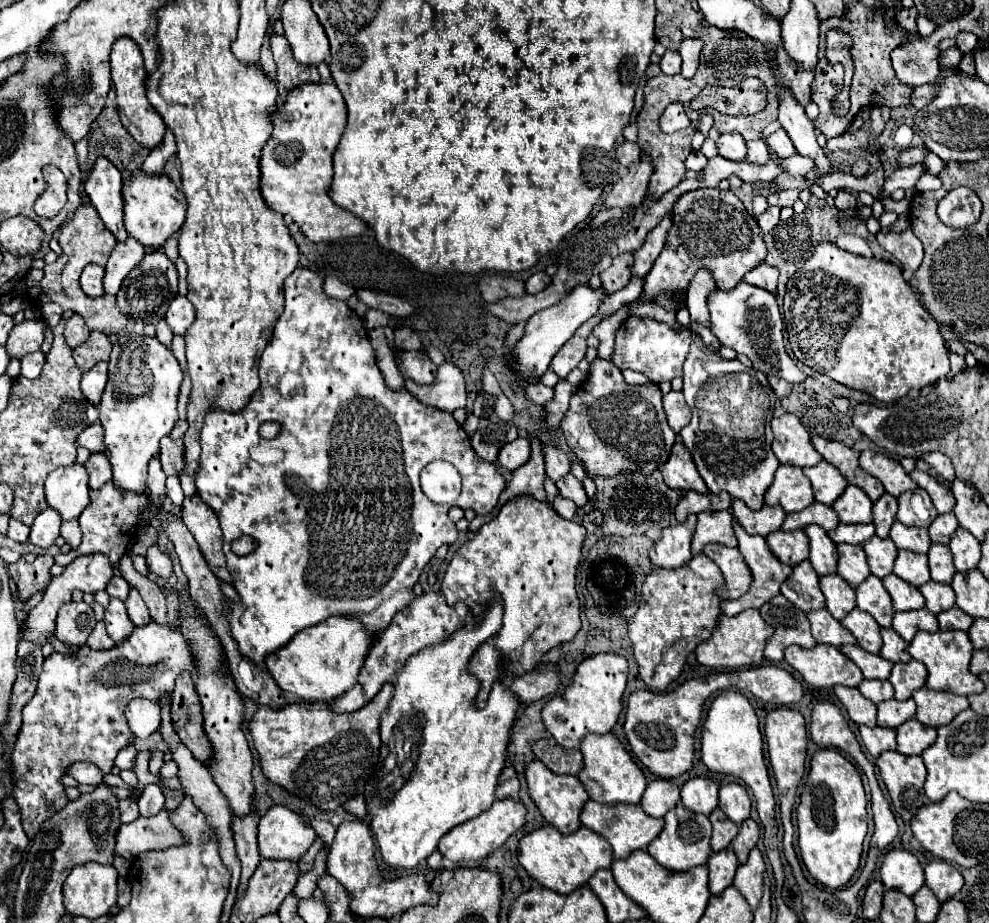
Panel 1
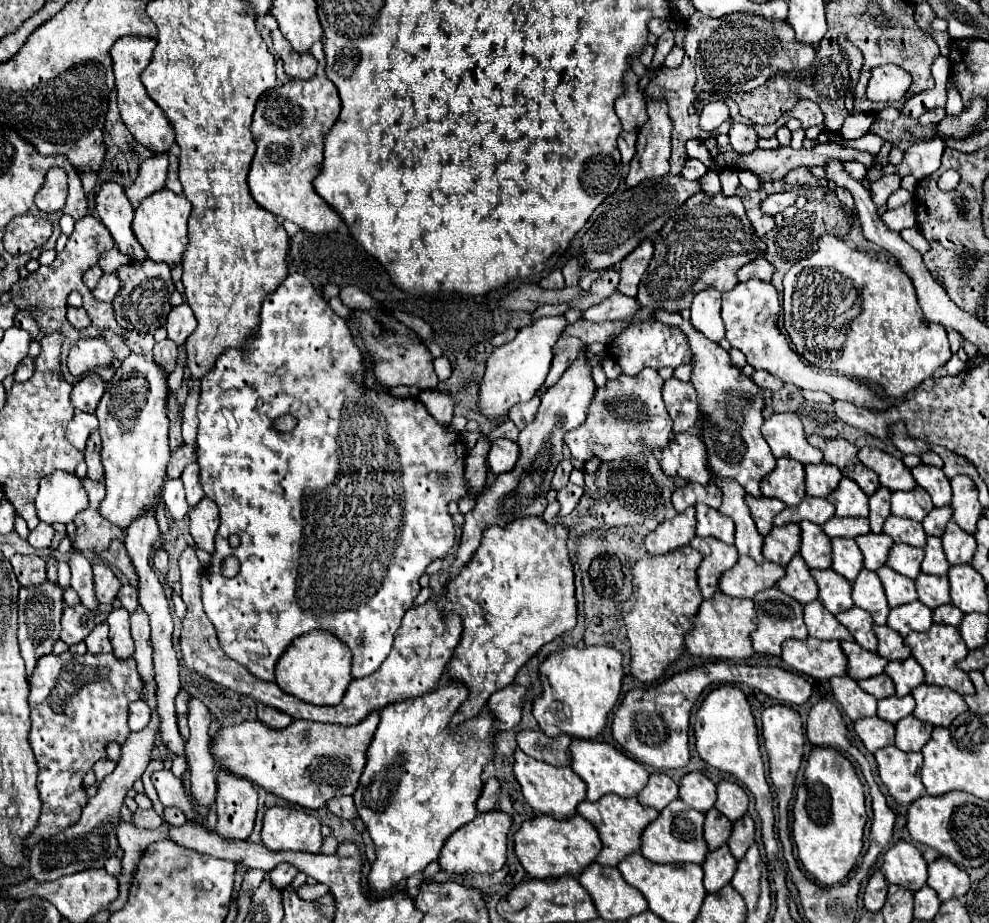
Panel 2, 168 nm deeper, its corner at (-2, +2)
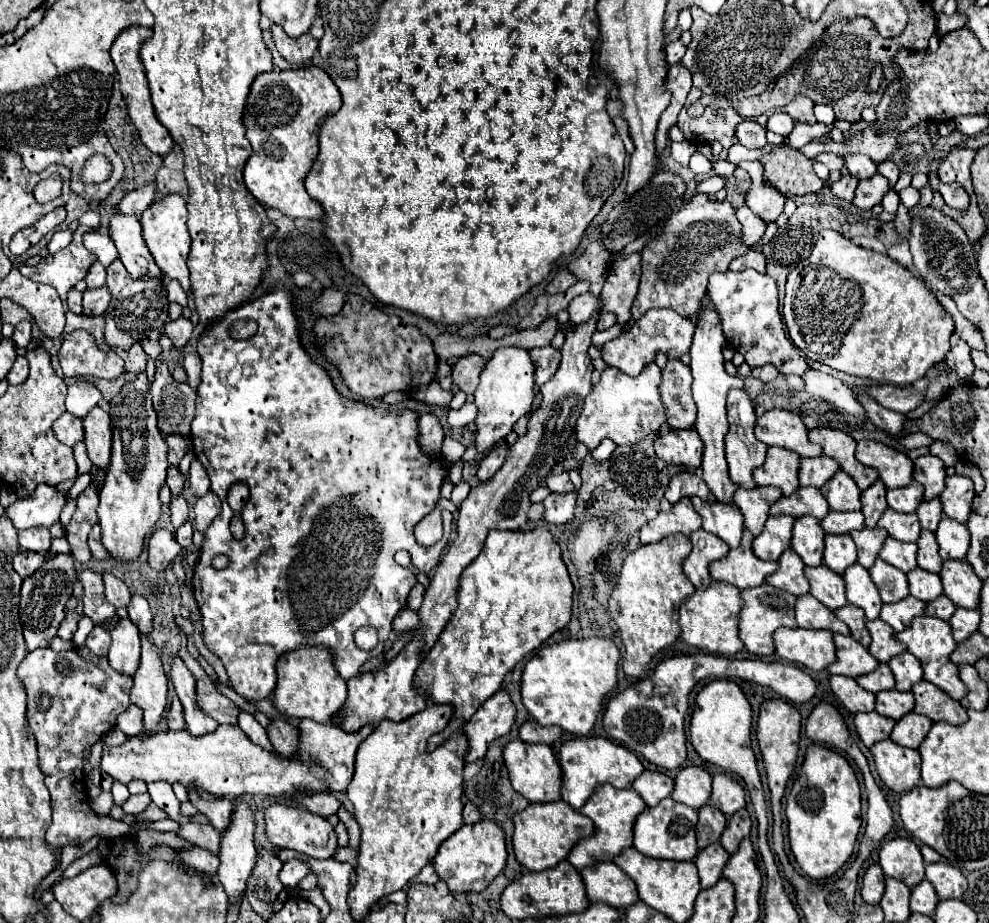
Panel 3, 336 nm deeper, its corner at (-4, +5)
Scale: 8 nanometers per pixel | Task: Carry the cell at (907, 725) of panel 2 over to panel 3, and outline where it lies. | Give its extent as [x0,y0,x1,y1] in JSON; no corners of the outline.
[890,711,932,749]

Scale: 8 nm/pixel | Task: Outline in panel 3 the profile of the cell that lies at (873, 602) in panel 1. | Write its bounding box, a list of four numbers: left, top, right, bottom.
[844,563,882,619]

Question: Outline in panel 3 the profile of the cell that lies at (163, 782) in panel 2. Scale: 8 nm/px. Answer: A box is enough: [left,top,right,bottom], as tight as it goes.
[178,823,220,855]

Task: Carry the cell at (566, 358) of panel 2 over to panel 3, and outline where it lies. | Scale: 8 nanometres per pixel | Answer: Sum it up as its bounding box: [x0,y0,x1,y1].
[532,347,562,385]

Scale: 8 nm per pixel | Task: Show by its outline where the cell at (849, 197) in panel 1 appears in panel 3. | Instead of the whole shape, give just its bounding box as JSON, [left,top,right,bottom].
[830,173,858,201]

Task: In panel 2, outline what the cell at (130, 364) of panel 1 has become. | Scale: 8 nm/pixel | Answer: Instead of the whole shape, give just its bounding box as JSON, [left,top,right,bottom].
[96,352,170,530]

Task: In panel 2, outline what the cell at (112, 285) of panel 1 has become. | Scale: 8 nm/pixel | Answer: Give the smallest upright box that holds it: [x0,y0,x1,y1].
[92,274,120,302]

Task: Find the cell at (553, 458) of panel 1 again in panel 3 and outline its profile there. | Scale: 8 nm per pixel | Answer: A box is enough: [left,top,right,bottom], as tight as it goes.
[546,471,574,493]

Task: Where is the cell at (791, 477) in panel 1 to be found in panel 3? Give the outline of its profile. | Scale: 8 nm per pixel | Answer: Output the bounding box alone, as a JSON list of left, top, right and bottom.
[754,447,800,495]

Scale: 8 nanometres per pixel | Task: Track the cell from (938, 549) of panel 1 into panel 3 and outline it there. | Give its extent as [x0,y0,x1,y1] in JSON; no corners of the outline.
[918,531,942,573]

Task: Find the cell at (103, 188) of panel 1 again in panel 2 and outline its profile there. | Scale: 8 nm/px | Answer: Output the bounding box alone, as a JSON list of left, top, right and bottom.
[96,182,146,262]

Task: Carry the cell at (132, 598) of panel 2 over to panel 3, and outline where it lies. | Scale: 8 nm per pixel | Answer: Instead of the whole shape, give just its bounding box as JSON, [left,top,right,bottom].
[128,593,152,633]

